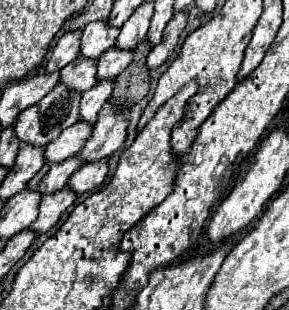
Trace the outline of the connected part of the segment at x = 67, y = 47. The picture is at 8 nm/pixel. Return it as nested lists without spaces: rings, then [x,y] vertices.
[[[81,30],[65,32],[55,44],[55,48],[49,56],[49,62],[45,66],[45,72],[61,70],[63,66],[67,66],[73,58],[79,56],[79,46],[81,46]]]

